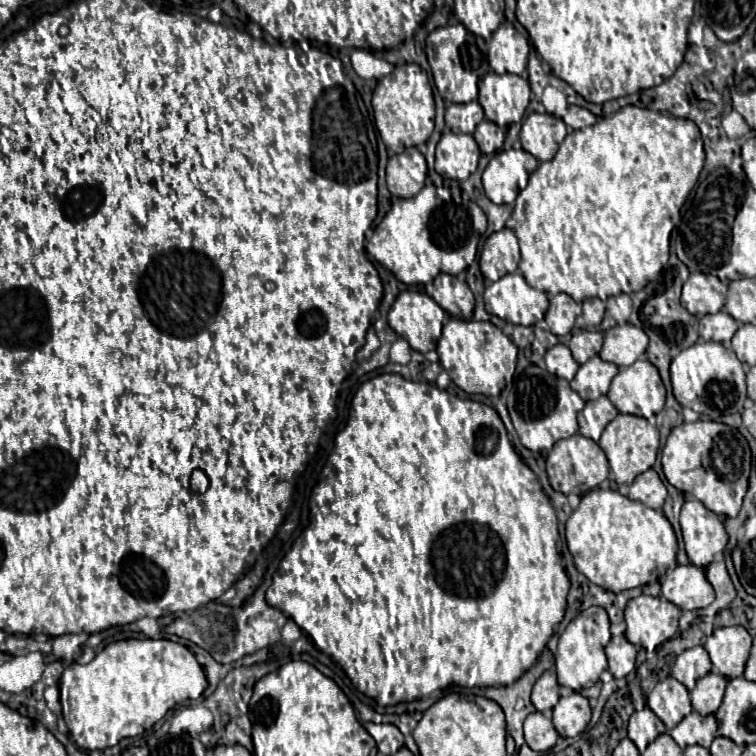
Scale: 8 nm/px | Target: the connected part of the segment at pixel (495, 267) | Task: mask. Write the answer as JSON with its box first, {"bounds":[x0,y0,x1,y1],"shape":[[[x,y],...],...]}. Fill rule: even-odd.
{"bounds":[480,228,520,282],"shape":[[[504,228],[500,232],[494,232],[486,240],[480,256],[480,270],[486,280],[496,282],[504,274],[514,272],[520,258],[520,248],[515,233],[510,228]]]}

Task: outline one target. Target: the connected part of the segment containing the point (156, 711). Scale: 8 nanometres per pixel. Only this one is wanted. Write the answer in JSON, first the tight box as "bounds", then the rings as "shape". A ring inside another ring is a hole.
{"bounds":[60,640,208,750],"shape":[[[122,640],[108,644],[96,658],[88,664],[72,662],[64,668],[60,678],[60,704],[62,716],[70,730],[72,740],[84,750],[104,750],[116,746],[122,738],[138,736],[150,730],[158,720],[162,720],[168,710],[176,704],[202,696],[204,688],[208,686],[202,666],[198,664],[196,656],[182,644],[170,640]]]}

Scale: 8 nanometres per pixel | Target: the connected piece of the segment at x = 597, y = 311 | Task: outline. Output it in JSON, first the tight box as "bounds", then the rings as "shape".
{"bounds":[582,298,606,326],"shape":[[[590,298],[582,304],[582,316],[586,320],[586,326],[598,326],[604,318],[604,310],[606,310],[606,304],[598,298]]]}

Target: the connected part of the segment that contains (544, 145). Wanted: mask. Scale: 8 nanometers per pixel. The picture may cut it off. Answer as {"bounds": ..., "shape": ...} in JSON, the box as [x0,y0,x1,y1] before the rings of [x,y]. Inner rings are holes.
{"bounds":[520,114,566,160],"shape":[[[530,114],[520,130],[520,142],[536,160],[552,160],[560,142],[566,138],[566,124],[562,118],[550,114]]]}

